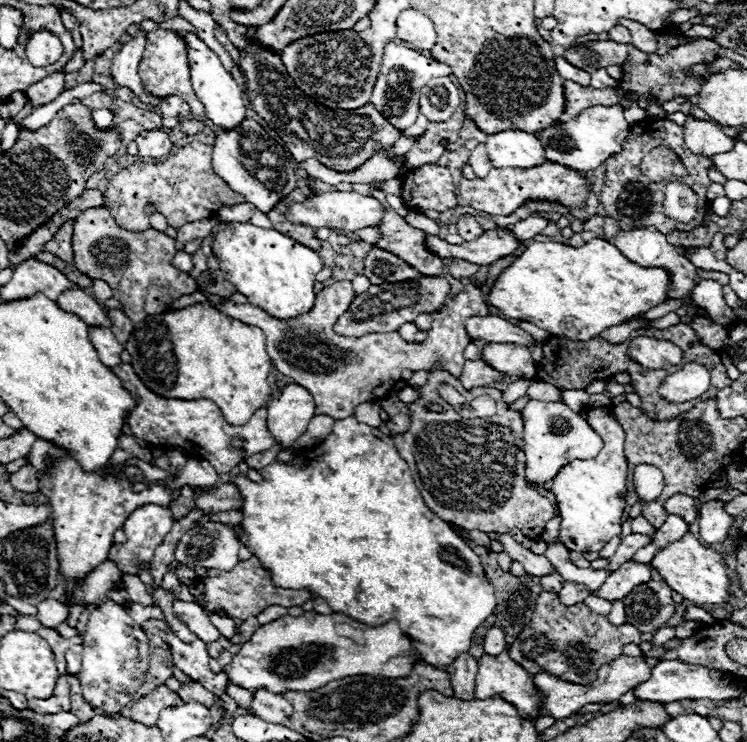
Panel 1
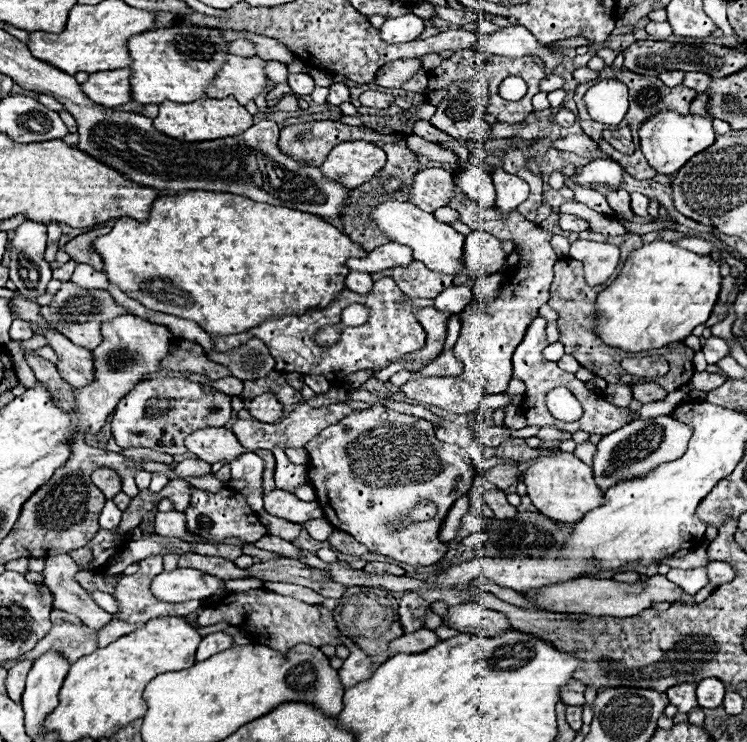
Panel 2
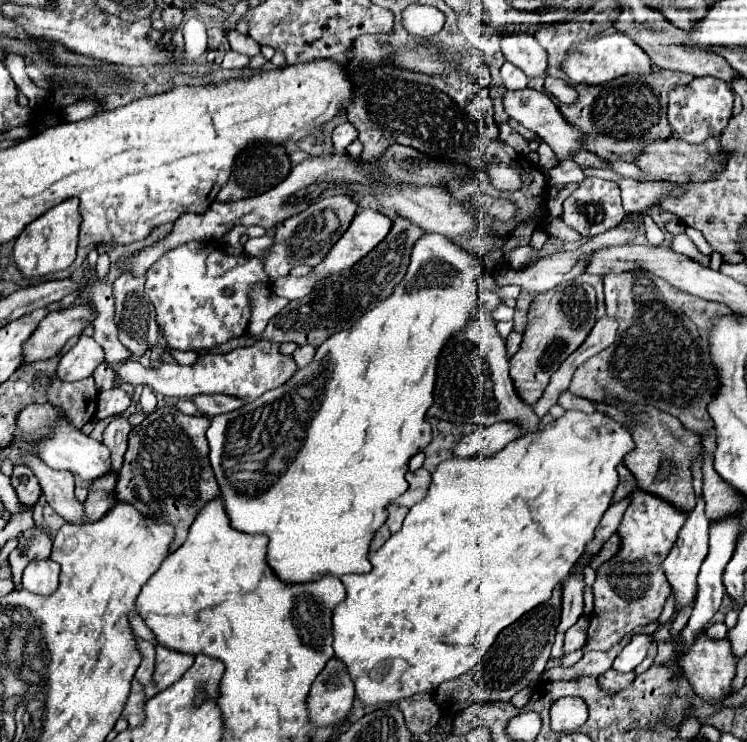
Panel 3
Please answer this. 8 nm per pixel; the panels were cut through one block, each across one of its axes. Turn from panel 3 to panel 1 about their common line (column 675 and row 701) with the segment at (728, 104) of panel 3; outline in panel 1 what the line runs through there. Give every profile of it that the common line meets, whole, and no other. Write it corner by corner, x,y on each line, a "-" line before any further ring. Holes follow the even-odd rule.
108,600
90,616
84,632
82,670
76,674
82,682
82,696
88,704
106,712
122,712
134,702
134,692
144,684
148,672
148,636
136,624
124,606

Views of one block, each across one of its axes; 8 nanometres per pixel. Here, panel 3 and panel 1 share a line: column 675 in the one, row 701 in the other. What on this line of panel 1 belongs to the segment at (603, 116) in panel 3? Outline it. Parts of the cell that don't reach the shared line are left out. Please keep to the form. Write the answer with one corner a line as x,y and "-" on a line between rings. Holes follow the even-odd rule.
68,676
68,682
70,682
70,688
72,688
72,708
70,708
70,712
76,714
76,716
80,716
80,722
88,722
94,714
102,714
102,716
110,716
110,718
122,718
122,714
112,716
112,714
108,714
108,712
104,712
104,710
92,708
92,706
84,700
84,696
82,696
82,688
80,688
78,676

